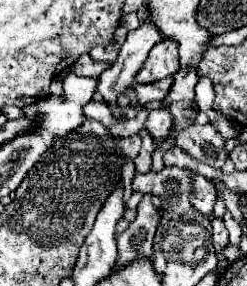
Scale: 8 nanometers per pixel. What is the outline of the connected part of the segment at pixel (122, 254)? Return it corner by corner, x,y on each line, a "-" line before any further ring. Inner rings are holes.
144,194
138,204
138,214
134,222
130,222
130,226
116,236
120,250
114,270
118,270
120,266
130,266
132,260
140,260
140,258
152,260
152,238
156,234
160,216
162,214
152,204
152,196

